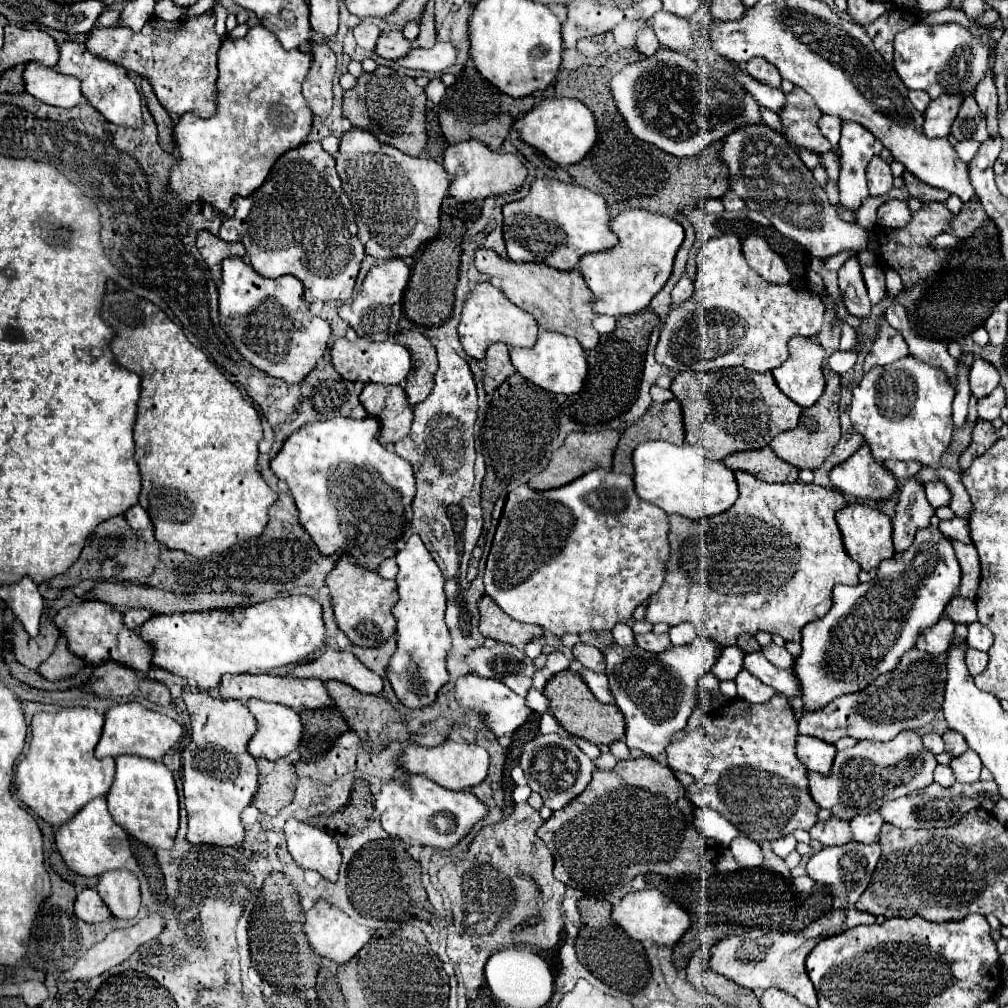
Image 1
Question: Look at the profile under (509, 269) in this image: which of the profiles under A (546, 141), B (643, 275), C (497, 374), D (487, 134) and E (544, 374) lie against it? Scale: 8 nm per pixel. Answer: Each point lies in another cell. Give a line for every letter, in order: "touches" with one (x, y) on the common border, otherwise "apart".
A: apart
B: touches (589, 289)
C: apart
D: apart
E: touches (567, 335)

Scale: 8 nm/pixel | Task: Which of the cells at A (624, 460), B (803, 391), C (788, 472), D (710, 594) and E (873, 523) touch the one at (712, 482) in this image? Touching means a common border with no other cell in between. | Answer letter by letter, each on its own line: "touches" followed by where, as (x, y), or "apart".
A: touches (648, 441)
B: apart
C: touches (728, 467)
D: touches (716, 513)
E: apart

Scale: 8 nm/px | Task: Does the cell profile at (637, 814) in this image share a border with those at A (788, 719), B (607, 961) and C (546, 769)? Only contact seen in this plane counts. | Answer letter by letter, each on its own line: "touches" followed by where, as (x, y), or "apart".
A: touches (688, 797)
B: touches (596, 895)
C: touches (577, 795)

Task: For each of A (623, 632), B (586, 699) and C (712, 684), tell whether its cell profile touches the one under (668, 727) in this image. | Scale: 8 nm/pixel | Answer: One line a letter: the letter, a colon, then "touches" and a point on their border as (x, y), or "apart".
A: touches (623, 645)
B: touches (623, 717)
C: touches (699, 679)

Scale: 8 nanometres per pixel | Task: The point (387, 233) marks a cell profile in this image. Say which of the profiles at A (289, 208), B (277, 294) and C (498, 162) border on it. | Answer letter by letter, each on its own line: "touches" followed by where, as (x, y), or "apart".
A: touches (351, 204)
B: apart
C: touches (450, 177)

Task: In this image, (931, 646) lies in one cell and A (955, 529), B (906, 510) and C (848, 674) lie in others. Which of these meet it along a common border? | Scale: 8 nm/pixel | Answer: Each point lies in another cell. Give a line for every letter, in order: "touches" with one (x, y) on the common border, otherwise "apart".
A: apart
B: apart
C: touches (925, 628)

